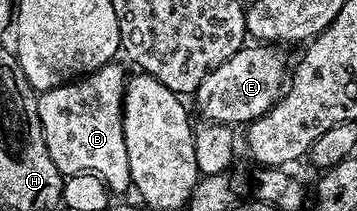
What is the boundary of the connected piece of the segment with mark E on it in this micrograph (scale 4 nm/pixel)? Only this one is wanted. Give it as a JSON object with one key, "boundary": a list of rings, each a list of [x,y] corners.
{"boundary":[[[244,44],[225,64],[221,64],[196,88],[193,101],[211,124],[219,123],[232,128],[238,122],[248,124],[268,113],[285,90],[289,66],[283,63],[282,49],[271,44]]]}

